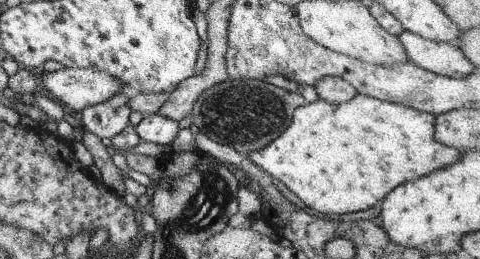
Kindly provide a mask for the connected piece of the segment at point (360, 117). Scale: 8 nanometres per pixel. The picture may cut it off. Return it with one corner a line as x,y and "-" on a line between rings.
360,93
342,104
319,98
299,106
290,126
276,140
249,154
254,164
283,182
310,210
330,215
368,210
379,205
397,186
449,167
462,157
461,151
435,139
435,115

